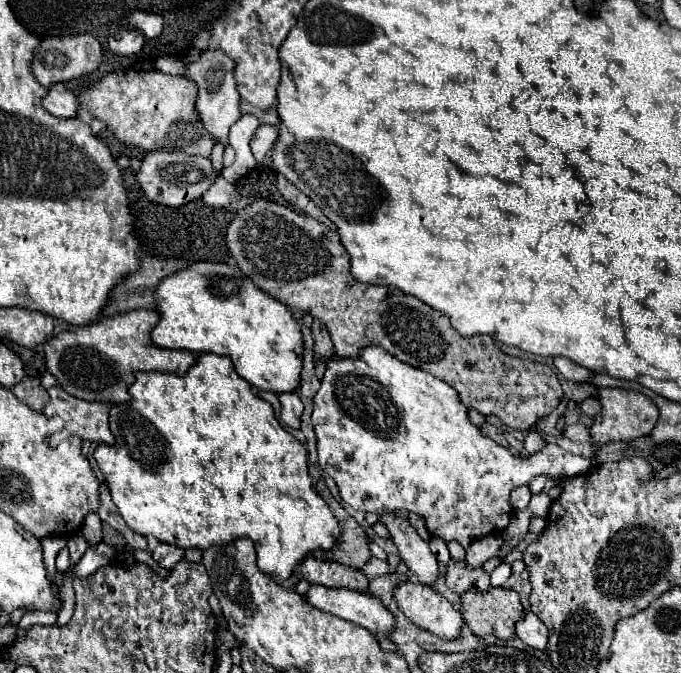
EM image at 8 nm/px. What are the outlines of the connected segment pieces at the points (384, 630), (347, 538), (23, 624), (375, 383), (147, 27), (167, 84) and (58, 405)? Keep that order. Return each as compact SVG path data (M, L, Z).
M310 586L304 598L314 608L364 626L372 634L388 634L394 628L394 616L370 592Z
M318 480L316 484L318 494L326 500L326 504L332 508L332 514L338 518L340 526L342 526L342 536L340 540L334 544L334 548L330 550L316 550L314 556L322 558L322 560L330 560L330 562L338 562L350 568L362 568L368 560L370 560L370 548L368 548L368 536L366 532L360 528L360 524L340 506L340 502L336 502L330 494L330 490L326 488L324 480Z
M28 612L22 616L18 627L28 630L34 624L56 624L56 614L54 612Z
M368 346L360 352L358 358L332 358L328 362L328 368L324 372L324 378L322 378L322 386L320 390L316 392L314 396L314 412L312 412L312 426L314 426L314 432L316 432L316 448L318 448L318 462L322 466L322 470L336 482L338 490L340 490L340 496L346 504L350 504L354 510L358 512L376 512L376 514L394 514L396 510L406 510L406 512L414 512L414 514L420 514L424 520L426 520L426 528L432 536L438 536L446 542L460 542L462 548L468 548L474 540L480 540L492 532L498 532L498 530L504 530L510 522L510 516L512 516L512 506L510 506L510 492L512 488L516 486L522 486L522 484L528 484L532 478L540 476L540 474L546 474L548 478L552 480L558 480L560 476L578 476L582 472L588 472L588 466L590 466L590 460L582 458L582 456L576 456L572 452L566 452L562 450L560 446L556 444L546 444L540 452L528 456L528 458L520 458L520 456L512 456L510 450L506 450L504 446L496 444L494 440L490 440L488 436L484 436L468 418L468 408L464 404L458 404L458 392L434 378L432 374L428 372L422 372L410 364L402 364L398 358L390 356L384 348L378 348L378 346Z
M144 14L144 24L142 24L142 32L148 38L154 38L162 32L162 18L158 14Z
M112 72L96 82L92 88L84 90L78 100L82 108L92 110L92 114L112 128L114 136L132 146L140 146L146 152L152 150L172 150L198 156L210 156L216 140L206 132L198 112L196 112L198 86L186 76L172 76L162 72Z
M52 386L50 402L44 408L46 416L60 416L66 426L62 432L50 438L50 446L56 446L60 440L70 436L88 438L96 444L114 444L114 436L108 426L108 414L112 404L86 402L76 396L70 396L62 386Z

